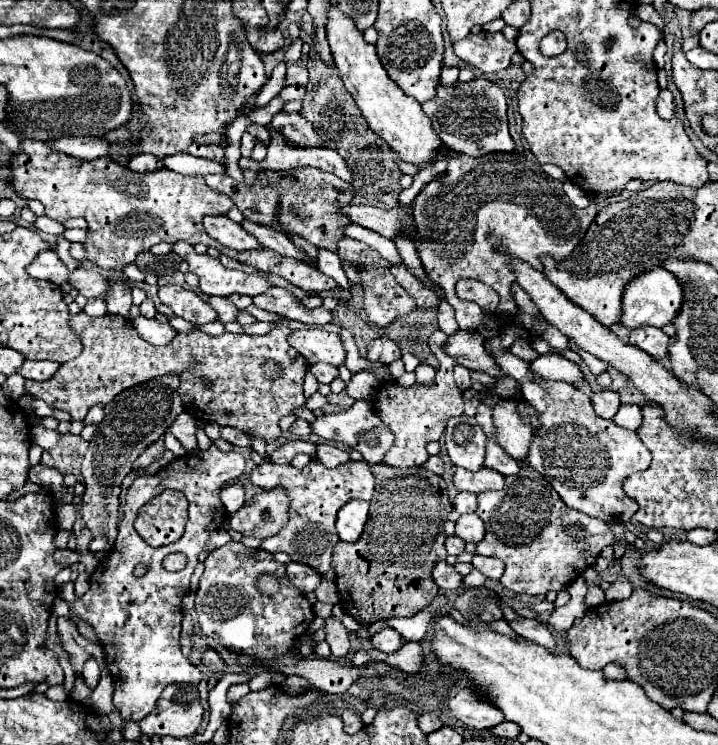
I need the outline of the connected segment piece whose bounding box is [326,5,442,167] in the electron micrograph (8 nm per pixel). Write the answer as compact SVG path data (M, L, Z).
M330 5L328 7L328 21L326 21L326 37L330 43L330 51L338 69L340 79L344 81L348 93L354 97L358 103L358 109L362 111L364 119L368 121L368 127L380 135L404 161L416 165L416 167L426 167L432 163L432 155L440 149L440 137L436 137L432 123L428 115L424 115L420 103L406 93L386 75L386 69L382 67L376 47L366 43L362 31L354 27L356 23L344 15L338 7Z

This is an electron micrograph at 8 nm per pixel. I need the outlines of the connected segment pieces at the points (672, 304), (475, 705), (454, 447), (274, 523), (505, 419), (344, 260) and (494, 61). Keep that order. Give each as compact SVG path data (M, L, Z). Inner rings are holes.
M662 267L656 269L648 269L642 271L636 279L632 279L632 283L628 283L628 287L624 289L624 299L622 299L622 315L620 315L620 325L634 331L638 327L644 325L652 325L652 327L664 327L668 323L674 321L674 317L680 311L680 303L682 303L682 289L680 283L676 281L676 277L672 273L668 273Z
M462 689L452 695L448 707L458 721L474 729L492 729L494 725L504 721L504 715L496 707L482 703L476 695L472 695L470 689Z
M466 415L452 417L448 421L444 437L448 455L456 467L468 471L478 471L482 467L486 455L486 443L484 443L484 431L474 417Z
M284 489L260 491L242 509L230 515L230 525L242 535L266 539L276 535L288 521L288 497Z
M500 399L493 406L493 423L496 427L496 443L500 443L500 447L504 447L504 451L508 451L514 459L516 457L524 457L528 453L530 441L532 441L532 427L526 423L522 423L516 411L516 401L504 401ZM518 435L520 435L520 451L518 451Z
M344 237L338 243L338 257L348 279L360 285L364 291L364 311L368 315L368 323L382 329L388 327L396 317L404 317L416 309L416 301L394 281L390 273L390 261L386 261L378 251L374 251L366 243Z
M480 31L478 35L470 33L462 41L456 41L454 53L476 71L488 75L510 67L510 59L516 53L516 43L508 41L502 33Z

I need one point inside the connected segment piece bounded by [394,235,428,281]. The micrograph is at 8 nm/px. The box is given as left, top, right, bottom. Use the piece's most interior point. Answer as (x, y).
(404, 244)

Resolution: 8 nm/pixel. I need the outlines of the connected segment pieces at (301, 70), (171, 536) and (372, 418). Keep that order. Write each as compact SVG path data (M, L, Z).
M292 63L292 65L288 67L286 83L288 83L288 85L294 85L294 83L296 83L296 85L308 85L308 71L306 71L306 67Z
M164 491L148 501L136 517L136 531L150 547L174 543L184 533L188 501L180 491Z
M356 401L348 411L342 413L332 413L332 415L322 415L316 417L314 421L310 421L310 429L314 435L318 435L320 439L326 441L340 441L344 445L348 445L350 449L356 449L362 453L364 461L368 465L376 465L384 459L386 451L392 447L394 443L394 435L392 431L380 421L380 417L372 411L372 405L368 401Z

